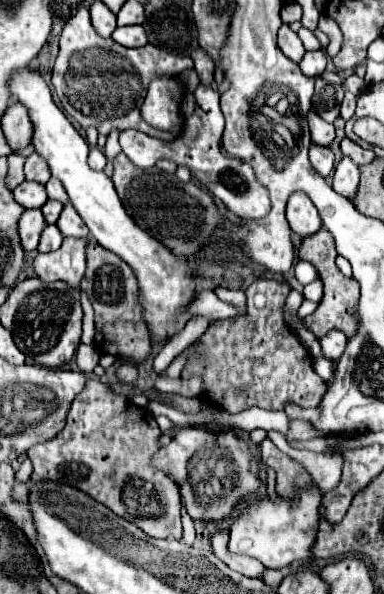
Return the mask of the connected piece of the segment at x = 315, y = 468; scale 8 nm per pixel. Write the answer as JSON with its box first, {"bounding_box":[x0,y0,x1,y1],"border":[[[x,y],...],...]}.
{"bounding_box":[267,430,342,492],"border":[[[274,430],[269,431],[267,437],[274,442],[279,450],[288,454],[290,458],[298,460],[300,464],[304,464],[322,492],[332,490],[340,482],[340,470],[342,470],[340,454],[318,454],[318,452],[310,450],[292,448],[286,436]]]}

